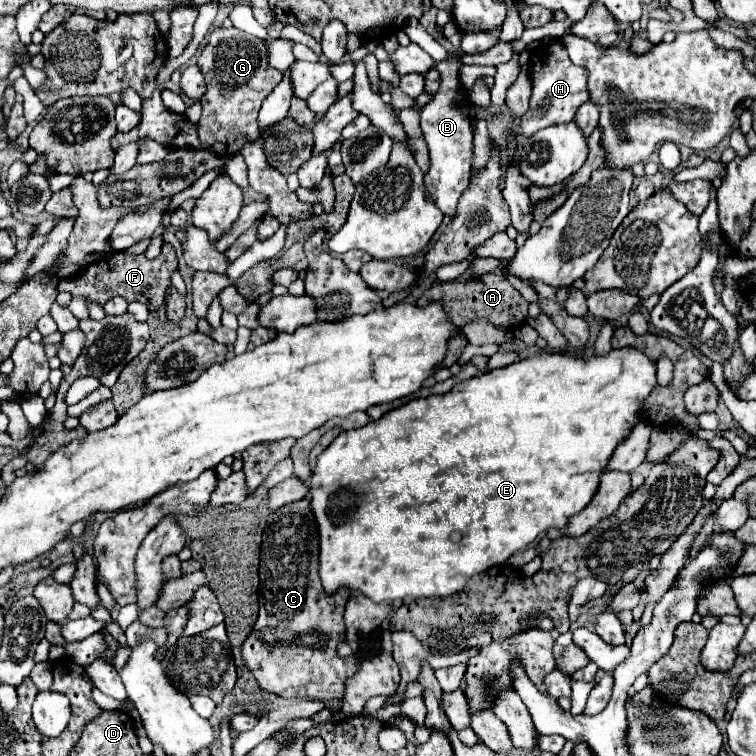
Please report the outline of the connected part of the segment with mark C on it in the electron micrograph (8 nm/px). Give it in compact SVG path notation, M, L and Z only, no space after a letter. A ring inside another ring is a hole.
M307 500L287 504L285 508L279 508L277 512L269 514L267 528L263 532L261 564L259 564L259 616L255 628L243 642L241 656L261 690L277 694L281 698L313 698L313 700L331 702L343 698L345 682L359 670L359 664L353 658L341 658L337 654L339 642L341 640L345 642L343 610L349 590L343 592L339 590L331 596L323 592L317 574L319 570L317 554L319 554L317 526Z

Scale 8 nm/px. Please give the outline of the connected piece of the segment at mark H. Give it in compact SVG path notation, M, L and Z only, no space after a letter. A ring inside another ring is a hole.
M551 42L541 44L531 52L531 68L533 68L533 94L531 94L531 108L527 114L519 118L517 134L533 136L537 130L553 126L553 124L565 124L575 118L575 112L581 104L589 100L587 92L587 70L575 66L563 44Z

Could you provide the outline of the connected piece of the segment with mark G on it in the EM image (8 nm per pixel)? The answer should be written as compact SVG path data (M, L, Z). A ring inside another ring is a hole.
M215 28L209 34L209 42L203 48L197 66L205 74L207 92L201 98L203 114L199 120L199 140L205 150L211 150L223 158L237 154L243 144L259 138L257 114L263 100L281 82L283 72L267 64L265 40L241 32L237 28Z

